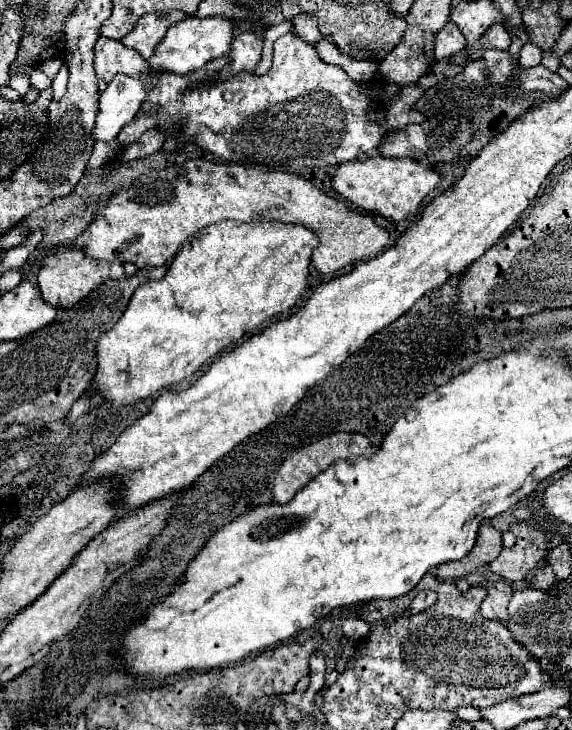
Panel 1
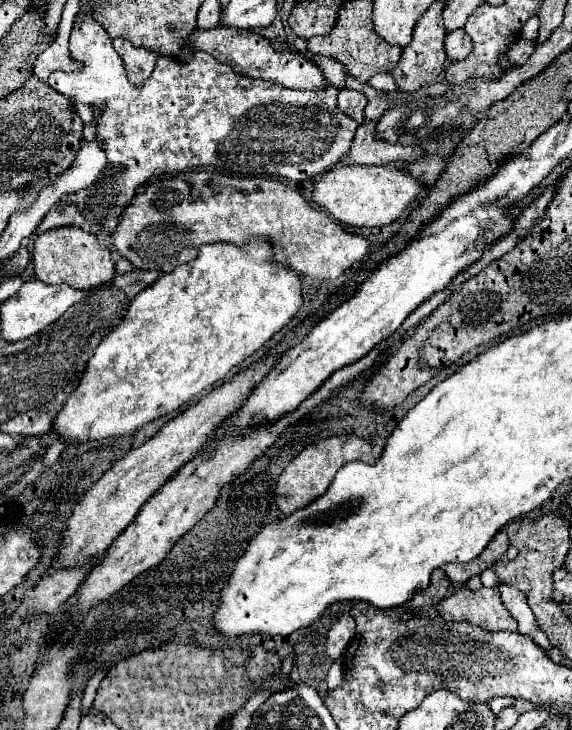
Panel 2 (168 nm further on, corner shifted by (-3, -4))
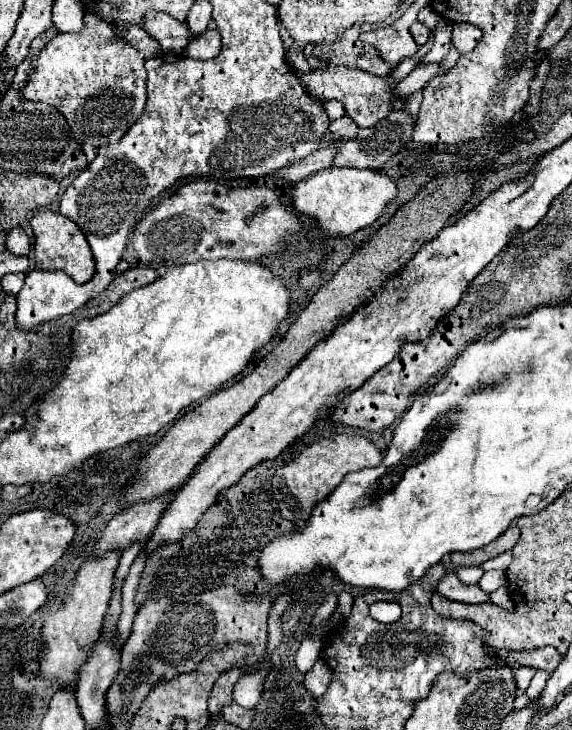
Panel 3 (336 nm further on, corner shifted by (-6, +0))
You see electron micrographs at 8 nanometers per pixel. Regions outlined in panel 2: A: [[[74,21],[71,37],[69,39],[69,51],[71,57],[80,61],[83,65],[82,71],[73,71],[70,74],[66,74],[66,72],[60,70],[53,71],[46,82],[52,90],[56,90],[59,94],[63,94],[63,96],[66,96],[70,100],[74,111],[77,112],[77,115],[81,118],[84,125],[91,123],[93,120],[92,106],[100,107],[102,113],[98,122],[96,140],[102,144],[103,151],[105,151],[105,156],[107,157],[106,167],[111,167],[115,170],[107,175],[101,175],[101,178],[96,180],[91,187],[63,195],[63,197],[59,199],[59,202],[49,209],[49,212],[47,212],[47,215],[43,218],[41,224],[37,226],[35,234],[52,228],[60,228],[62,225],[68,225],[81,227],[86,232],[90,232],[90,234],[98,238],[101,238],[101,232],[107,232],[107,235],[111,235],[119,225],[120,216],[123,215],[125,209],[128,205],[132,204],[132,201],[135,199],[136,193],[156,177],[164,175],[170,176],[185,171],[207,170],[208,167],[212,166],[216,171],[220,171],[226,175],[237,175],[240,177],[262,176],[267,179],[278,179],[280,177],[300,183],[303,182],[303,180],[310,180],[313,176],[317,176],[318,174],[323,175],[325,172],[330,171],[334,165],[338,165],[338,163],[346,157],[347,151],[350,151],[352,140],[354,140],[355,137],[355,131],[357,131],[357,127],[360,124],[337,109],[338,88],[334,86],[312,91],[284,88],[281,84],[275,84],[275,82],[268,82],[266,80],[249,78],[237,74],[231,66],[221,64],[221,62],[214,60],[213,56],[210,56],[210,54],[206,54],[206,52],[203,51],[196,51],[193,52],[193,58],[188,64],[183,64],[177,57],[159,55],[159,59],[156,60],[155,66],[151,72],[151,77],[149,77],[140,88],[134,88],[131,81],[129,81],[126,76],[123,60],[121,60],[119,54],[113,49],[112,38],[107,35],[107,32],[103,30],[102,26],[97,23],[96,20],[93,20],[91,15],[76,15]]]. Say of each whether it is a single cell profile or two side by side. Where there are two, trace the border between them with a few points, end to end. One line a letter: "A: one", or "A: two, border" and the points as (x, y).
A: one

